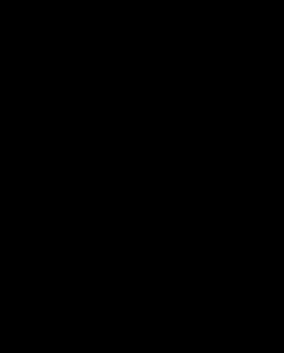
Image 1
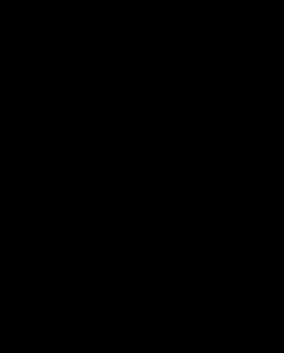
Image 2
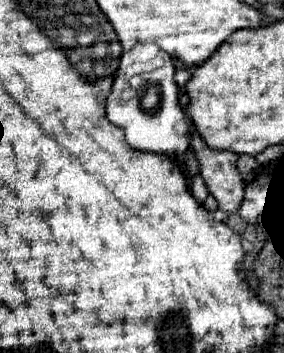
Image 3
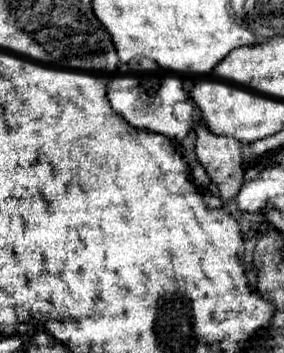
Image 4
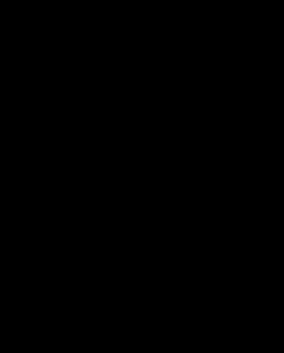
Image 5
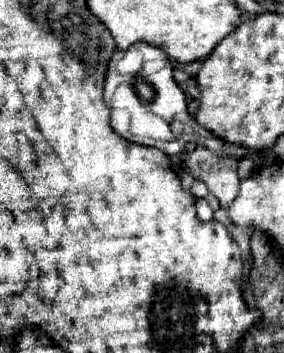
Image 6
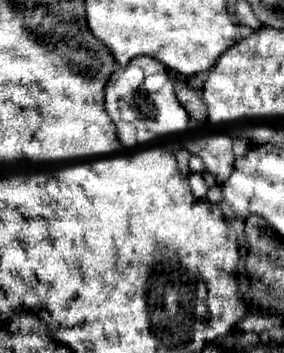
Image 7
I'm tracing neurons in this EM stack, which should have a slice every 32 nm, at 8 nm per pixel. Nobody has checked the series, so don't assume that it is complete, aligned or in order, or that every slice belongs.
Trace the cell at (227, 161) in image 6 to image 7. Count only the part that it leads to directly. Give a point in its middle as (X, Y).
(217, 151)

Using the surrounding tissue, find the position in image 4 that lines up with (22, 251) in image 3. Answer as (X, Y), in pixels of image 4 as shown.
(23, 237)

